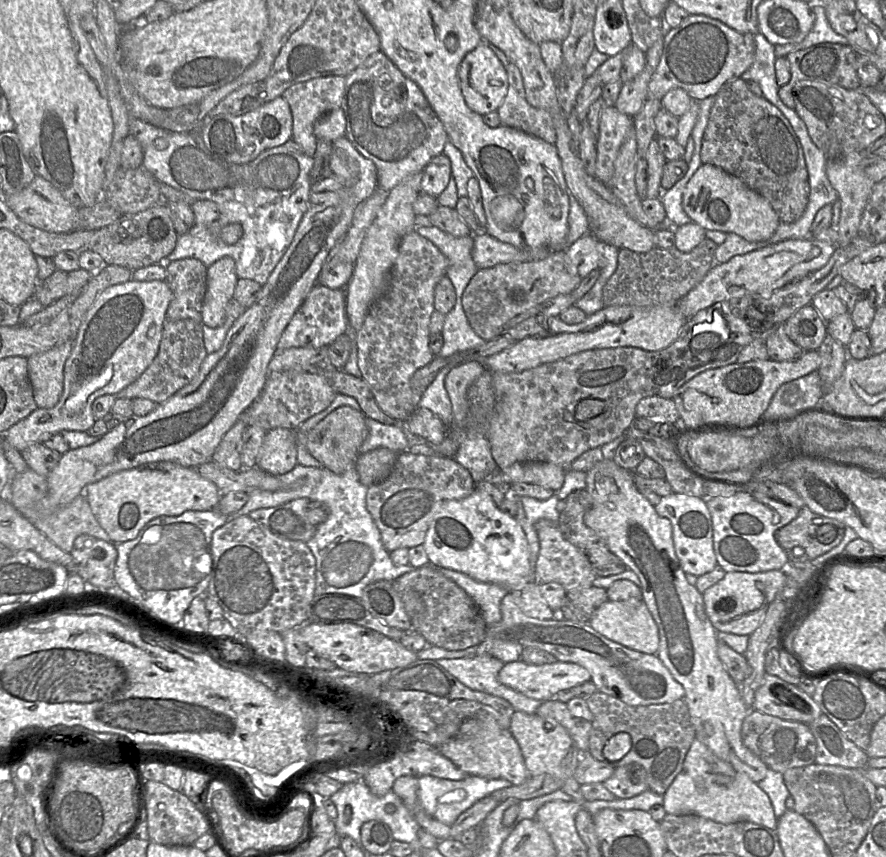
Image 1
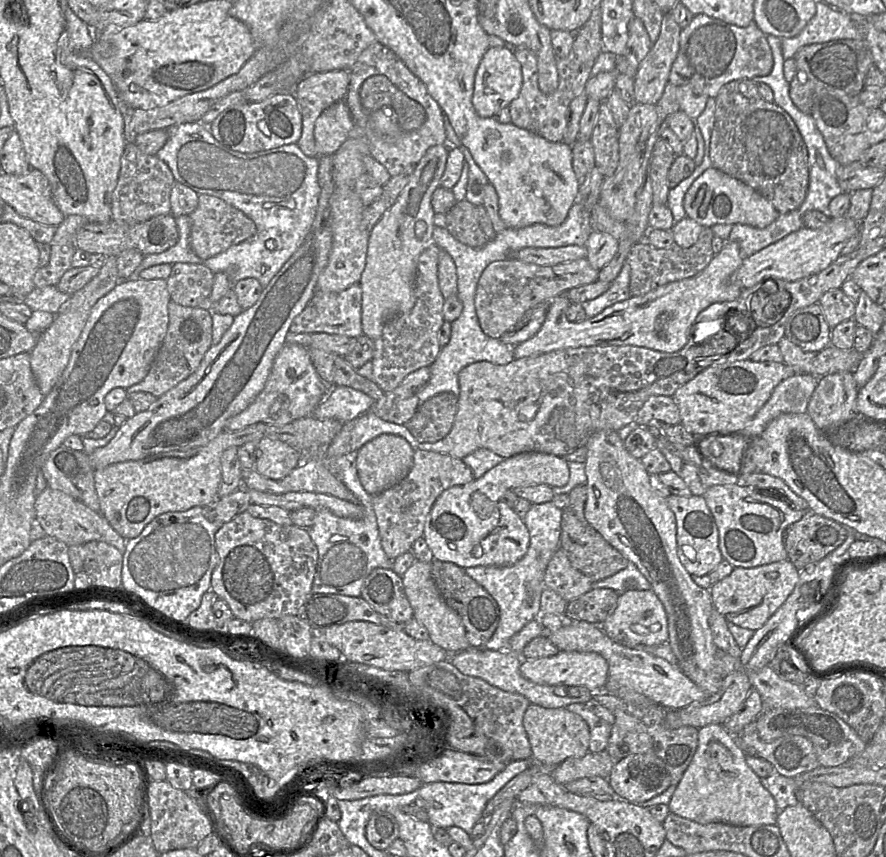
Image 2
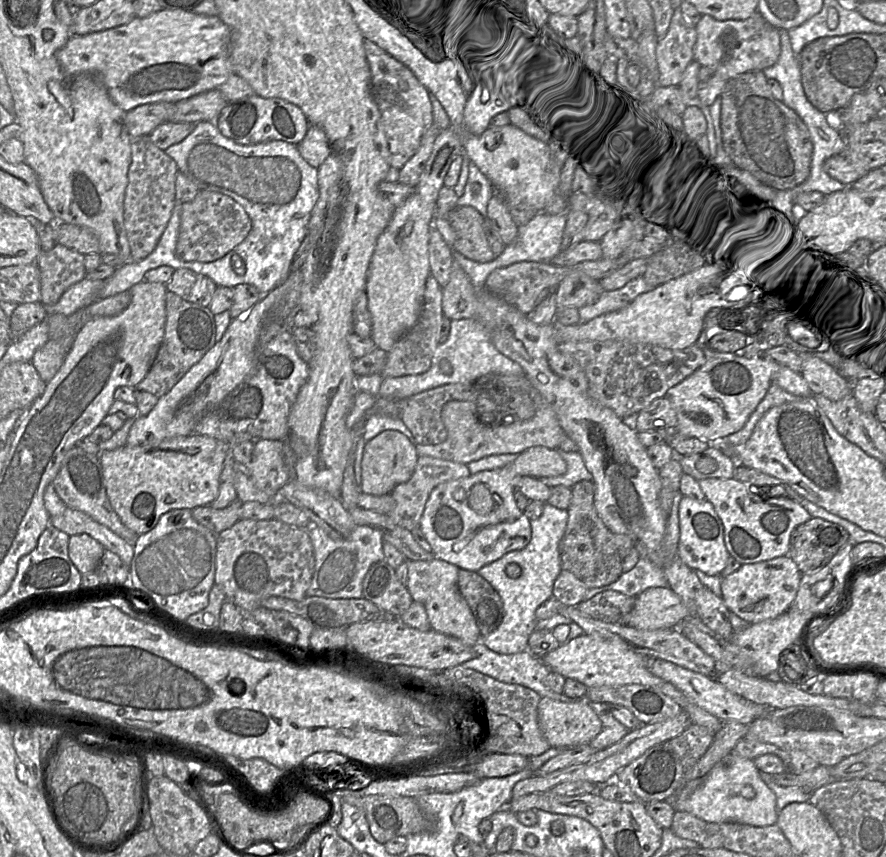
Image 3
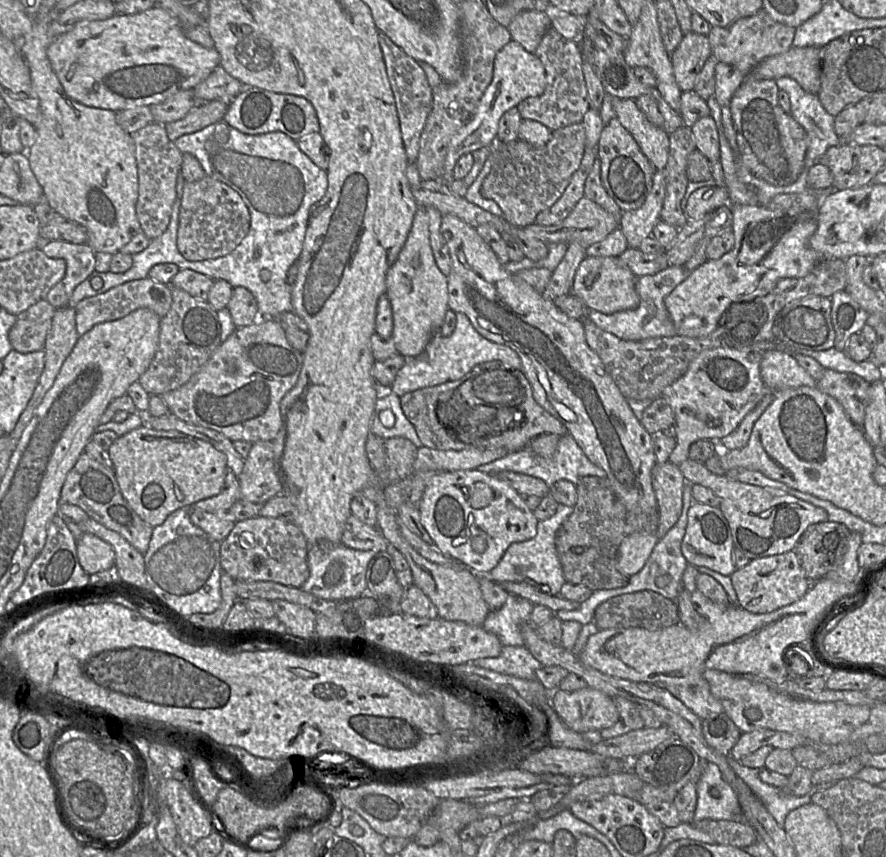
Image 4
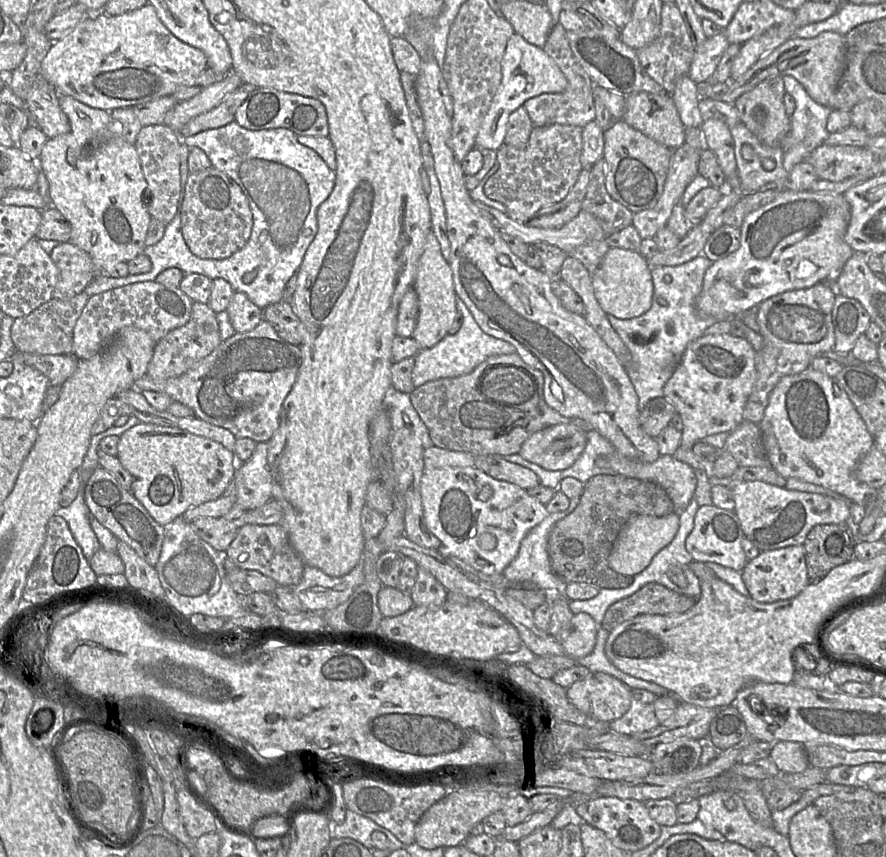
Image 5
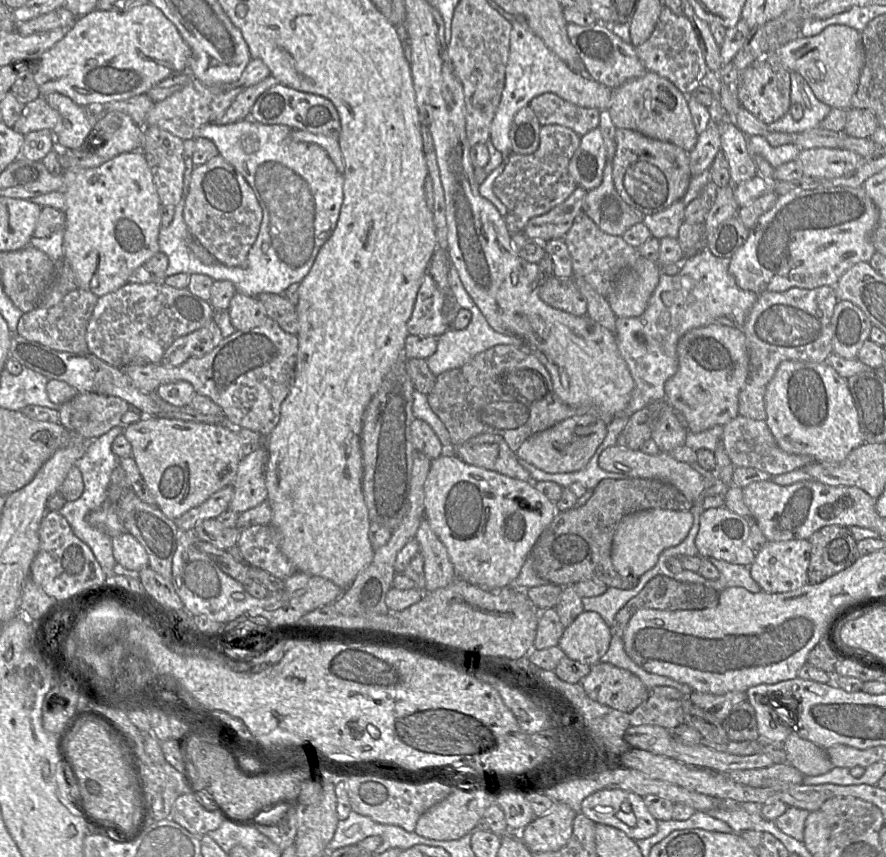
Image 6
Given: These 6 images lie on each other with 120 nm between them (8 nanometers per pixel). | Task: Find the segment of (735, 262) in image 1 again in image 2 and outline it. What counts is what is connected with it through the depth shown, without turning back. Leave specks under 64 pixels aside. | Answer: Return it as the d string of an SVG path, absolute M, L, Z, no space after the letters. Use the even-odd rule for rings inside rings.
M845 216L831 218L827 224L818 229L803 226L743 259L741 266L732 275L732 282L746 289L767 279L797 281L816 274L834 262L841 255L847 242L856 234L860 234L860 222Z

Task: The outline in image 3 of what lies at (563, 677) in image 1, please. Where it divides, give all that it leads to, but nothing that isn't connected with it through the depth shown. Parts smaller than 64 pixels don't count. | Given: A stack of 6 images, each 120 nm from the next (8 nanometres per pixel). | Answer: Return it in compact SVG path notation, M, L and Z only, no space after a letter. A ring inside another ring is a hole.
M583 634L560 644L558 648L545 654L540 659L551 671L561 674L566 679L577 680L588 688L634 683L657 688L679 704L689 714L693 724L704 726L709 732L715 734L722 726L720 719L690 702L673 684L653 675L647 667L647 655L620 637Z

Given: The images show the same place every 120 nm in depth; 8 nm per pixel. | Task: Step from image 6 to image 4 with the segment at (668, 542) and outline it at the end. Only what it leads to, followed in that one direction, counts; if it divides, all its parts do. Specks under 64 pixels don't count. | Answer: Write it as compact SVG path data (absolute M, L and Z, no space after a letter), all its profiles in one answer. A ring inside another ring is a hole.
M633 533L621 542L617 555L617 570L626 577L639 572L659 541L655 533Z

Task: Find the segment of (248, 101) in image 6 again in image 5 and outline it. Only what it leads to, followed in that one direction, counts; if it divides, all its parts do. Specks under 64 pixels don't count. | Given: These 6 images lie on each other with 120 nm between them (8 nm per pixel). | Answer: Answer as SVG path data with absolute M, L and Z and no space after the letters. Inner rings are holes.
M243 83L235 91L228 94L216 107L189 121L178 135L181 138L185 138L205 130L220 128L233 122L237 109L256 88L252 84Z

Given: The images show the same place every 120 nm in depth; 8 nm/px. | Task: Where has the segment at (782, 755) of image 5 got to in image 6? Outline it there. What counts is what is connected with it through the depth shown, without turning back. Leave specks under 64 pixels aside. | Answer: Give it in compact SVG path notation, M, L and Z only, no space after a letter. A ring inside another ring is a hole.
M796 733L790 734L782 746L786 752L787 763L803 775L821 775L834 767L826 755L825 749L800 738Z

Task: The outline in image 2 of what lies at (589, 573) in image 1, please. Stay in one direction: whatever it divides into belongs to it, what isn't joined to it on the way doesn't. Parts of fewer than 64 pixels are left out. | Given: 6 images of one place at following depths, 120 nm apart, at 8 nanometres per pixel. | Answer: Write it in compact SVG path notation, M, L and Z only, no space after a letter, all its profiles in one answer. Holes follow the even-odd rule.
M559 547L549 561L545 571L546 587L557 592L567 602L592 589L592 581L574 568L566 554Z

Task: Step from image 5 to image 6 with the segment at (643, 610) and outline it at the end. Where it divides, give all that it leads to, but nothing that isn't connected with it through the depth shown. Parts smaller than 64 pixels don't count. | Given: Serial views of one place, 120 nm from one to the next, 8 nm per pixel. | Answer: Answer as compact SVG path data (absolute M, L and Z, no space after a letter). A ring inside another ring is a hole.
M656 575L617 612L610 627L612 635L622 638L630 618L639 609L650 608L669 611L703 609L716 605L720 592L699 583L680 582L664 575Z

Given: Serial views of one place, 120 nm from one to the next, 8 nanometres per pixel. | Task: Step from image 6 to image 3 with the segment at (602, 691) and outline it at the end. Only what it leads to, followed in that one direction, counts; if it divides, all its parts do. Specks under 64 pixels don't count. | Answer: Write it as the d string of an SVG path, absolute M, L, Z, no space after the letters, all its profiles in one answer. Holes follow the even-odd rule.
M542 697L538 722L551 748L589 744L602 729L601 720L587 699L562 702Z

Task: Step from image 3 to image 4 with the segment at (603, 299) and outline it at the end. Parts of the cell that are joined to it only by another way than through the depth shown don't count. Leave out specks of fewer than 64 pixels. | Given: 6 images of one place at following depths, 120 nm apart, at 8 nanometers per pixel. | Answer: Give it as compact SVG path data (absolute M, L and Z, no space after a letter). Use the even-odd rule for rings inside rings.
M668 266L654 275L639 276L636 278L635 289L640 301L635 309L613 313L586 310L585 318L591 320L600 329L623 340L639 341L648 338L673 336L676 334L676 329L665 306L665 298L686 279L689 273L684 266Z

